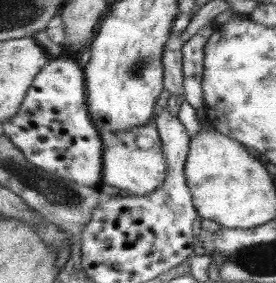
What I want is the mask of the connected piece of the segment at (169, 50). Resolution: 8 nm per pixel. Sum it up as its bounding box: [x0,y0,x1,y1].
[160,32,182,98]

